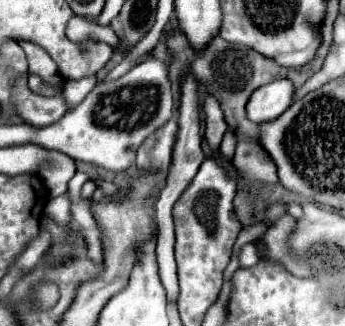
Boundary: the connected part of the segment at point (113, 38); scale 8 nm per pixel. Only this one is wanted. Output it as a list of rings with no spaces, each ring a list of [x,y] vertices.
[[[74,16],[68,22],[66,36],[74,42],[86,42],[90,40],[106,42],[112,46],[120,46],[120,40],[109,25],[101,26],[84,20],[80,16]]]

